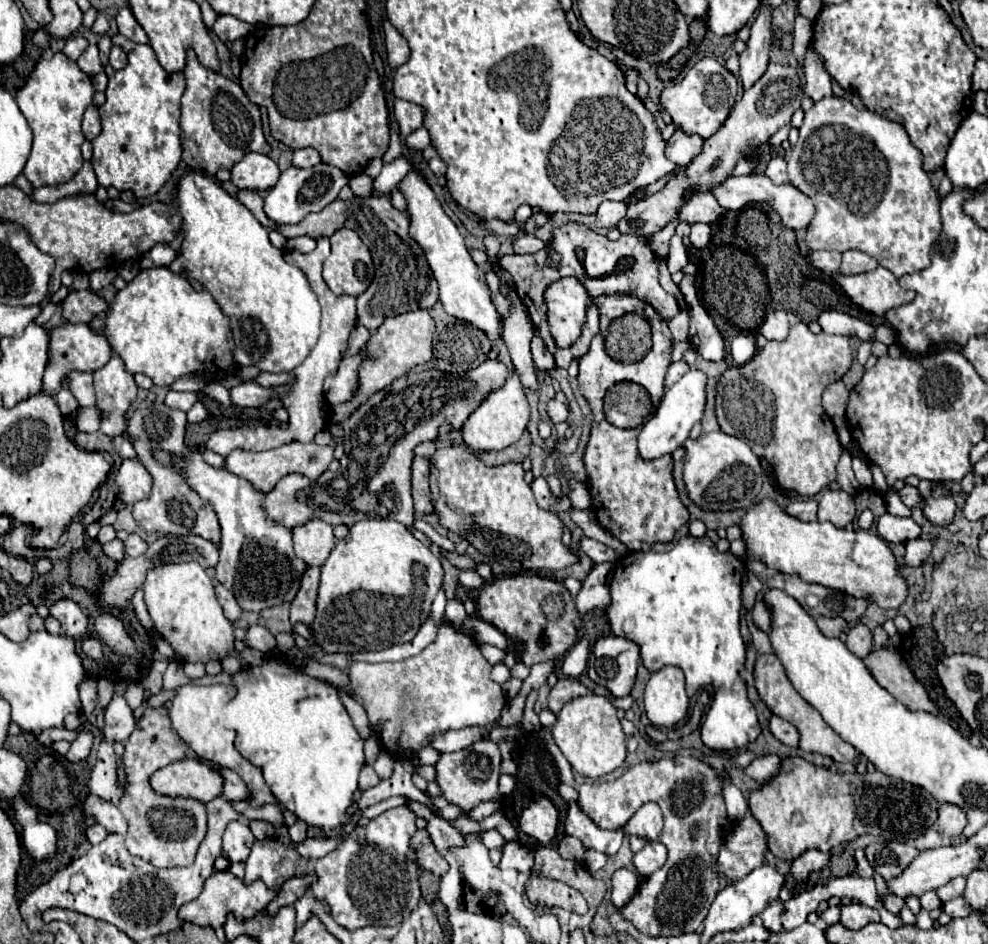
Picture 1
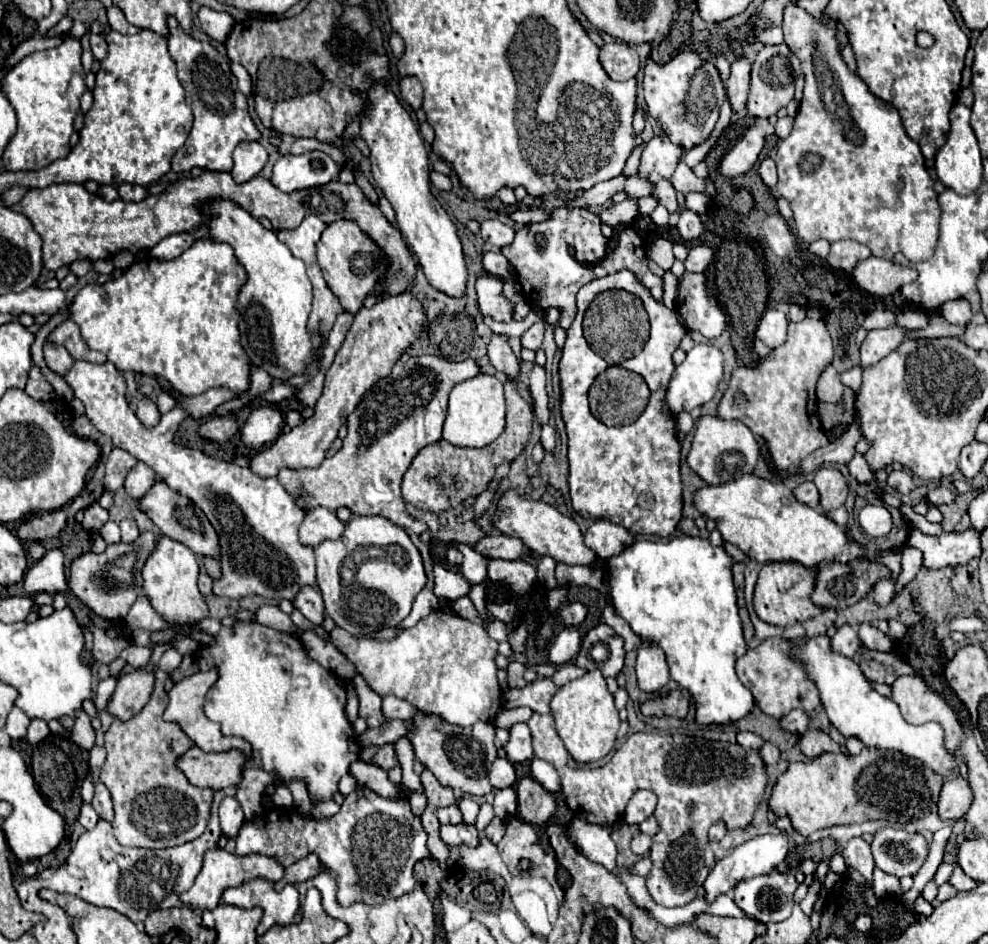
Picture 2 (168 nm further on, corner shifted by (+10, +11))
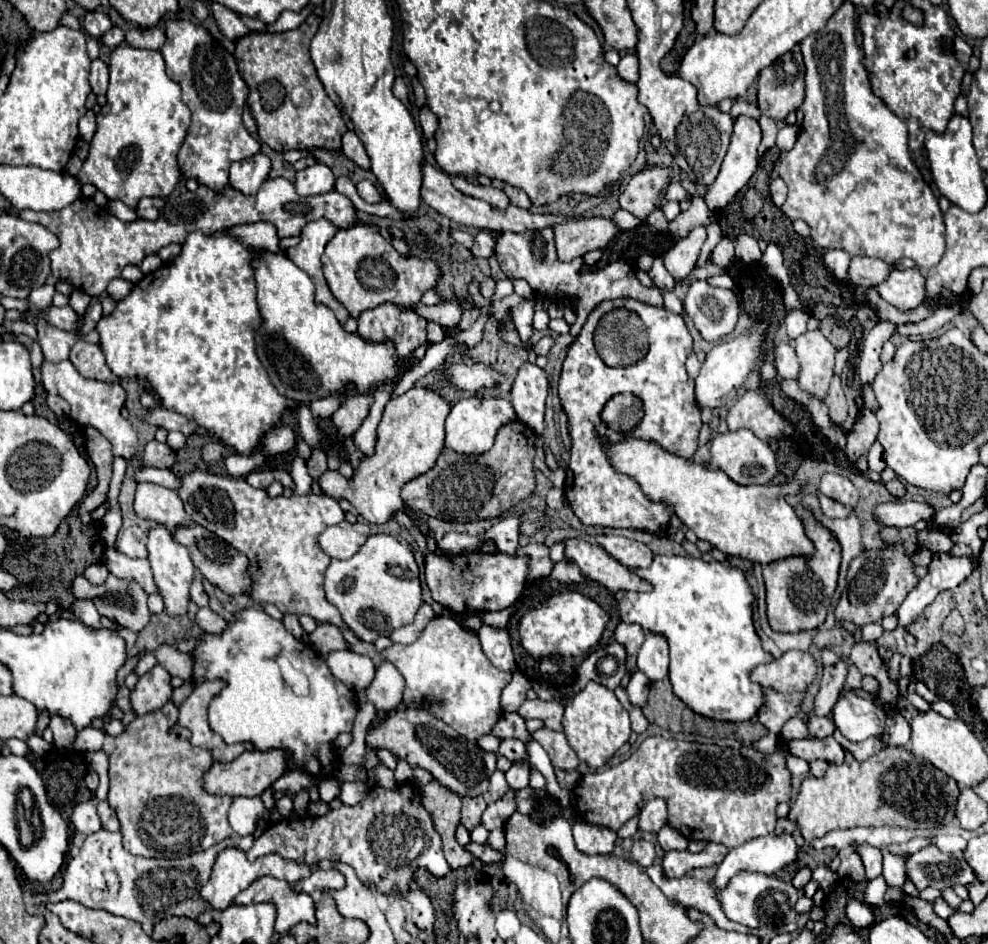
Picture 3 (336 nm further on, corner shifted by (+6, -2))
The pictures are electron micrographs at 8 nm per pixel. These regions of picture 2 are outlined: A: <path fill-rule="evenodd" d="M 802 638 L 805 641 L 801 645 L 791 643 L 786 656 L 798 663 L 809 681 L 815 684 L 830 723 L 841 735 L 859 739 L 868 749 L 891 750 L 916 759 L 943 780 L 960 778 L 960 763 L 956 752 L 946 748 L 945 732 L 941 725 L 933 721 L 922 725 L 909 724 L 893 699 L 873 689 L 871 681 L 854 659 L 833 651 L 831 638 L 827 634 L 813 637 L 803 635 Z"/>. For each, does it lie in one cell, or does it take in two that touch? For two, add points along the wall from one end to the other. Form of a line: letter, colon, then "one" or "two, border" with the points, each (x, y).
A: one

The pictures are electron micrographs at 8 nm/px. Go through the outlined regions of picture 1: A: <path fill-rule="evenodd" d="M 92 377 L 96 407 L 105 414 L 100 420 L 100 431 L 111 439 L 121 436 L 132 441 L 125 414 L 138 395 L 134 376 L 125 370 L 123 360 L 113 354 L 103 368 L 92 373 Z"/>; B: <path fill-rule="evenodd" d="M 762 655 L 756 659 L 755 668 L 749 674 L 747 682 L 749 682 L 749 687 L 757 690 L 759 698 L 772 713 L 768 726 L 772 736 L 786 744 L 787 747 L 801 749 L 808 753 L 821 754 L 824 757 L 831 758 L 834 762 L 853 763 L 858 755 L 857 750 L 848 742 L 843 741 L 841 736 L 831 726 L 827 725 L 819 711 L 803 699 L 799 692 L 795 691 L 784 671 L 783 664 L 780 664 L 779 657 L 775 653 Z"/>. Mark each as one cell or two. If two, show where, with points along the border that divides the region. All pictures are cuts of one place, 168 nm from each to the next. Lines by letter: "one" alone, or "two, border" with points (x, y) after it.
A: one
B: two, border (772, 715), (774, 714), (785, 719), (798, 729), (798, 748)

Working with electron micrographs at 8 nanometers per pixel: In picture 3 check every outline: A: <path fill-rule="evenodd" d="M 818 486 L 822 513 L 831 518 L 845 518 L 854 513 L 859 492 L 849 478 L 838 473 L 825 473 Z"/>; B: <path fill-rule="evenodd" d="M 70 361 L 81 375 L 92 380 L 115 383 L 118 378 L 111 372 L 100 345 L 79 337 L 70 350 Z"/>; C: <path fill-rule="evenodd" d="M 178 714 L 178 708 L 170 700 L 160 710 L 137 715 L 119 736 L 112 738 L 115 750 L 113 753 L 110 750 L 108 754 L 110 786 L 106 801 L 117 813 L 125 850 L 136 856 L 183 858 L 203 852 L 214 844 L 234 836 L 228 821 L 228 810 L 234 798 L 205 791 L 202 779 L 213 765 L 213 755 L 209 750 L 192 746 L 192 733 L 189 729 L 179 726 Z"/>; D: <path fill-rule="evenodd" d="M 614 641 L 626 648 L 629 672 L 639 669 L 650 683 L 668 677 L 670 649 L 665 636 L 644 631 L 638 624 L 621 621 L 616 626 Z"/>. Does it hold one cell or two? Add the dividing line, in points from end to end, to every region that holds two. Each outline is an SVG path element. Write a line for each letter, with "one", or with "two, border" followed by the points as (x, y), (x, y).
A: two, border (819, 494), (823, 493), (842, 504), (853, 507)
B: one
C: one
D: two, border (646, 631), (644, 633), (644, 640), (636, 654), (636, 668)

